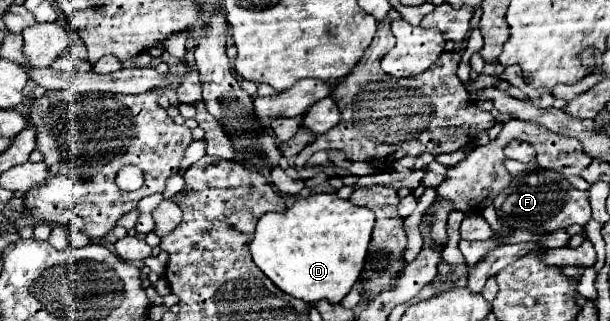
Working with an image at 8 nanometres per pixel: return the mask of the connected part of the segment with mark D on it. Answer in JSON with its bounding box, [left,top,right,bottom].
[249,194,373,304]

